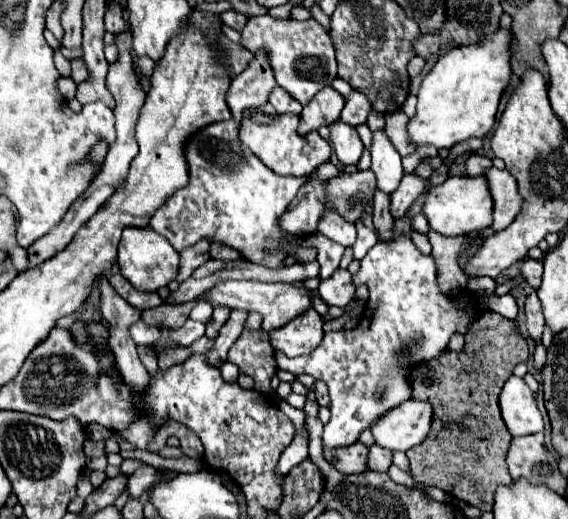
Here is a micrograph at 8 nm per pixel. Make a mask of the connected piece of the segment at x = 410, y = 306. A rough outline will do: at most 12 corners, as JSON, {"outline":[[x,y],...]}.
{"outline":[[410,237],[378,243],[354,283],[366,327],[330,331],[278,369],[331,392],[326,447],[410,399],[410,369],[482,315],[438,287]]}

